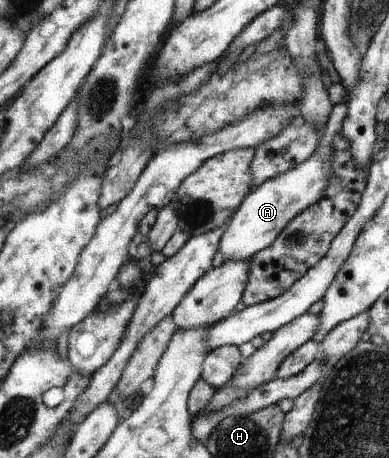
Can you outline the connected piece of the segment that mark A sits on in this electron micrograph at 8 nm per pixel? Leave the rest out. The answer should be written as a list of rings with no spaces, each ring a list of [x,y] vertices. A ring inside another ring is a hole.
[[[340,103],[332,107],[327,123],[325,123],[324,136],[316,153],[307,161],[297,164],[281,175],[258,185],[240,203],[239,209],[233,213],[226,225],[225,233],[219,244],[219,251],[225,261],[250,260],[261,250],[272,245],[280,235],[280,231],[296,217],[297,214],[312,206],[323,198],[328,187],[328,177],[331,175],[330,157],[332,156],[332,139],[341,133],[344,119],[348,115],[348,104]]]

